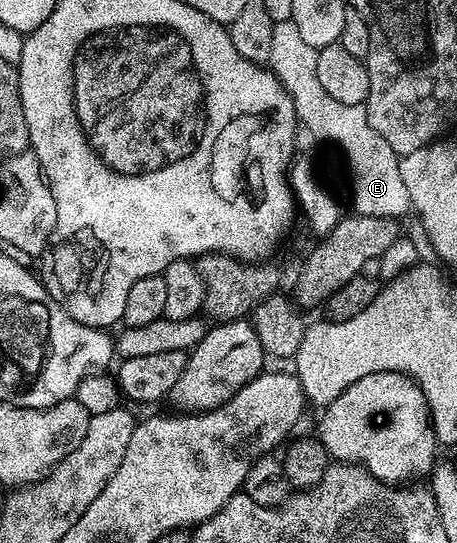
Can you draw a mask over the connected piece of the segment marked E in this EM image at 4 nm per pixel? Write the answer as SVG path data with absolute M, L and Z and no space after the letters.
M294 19L275 23L272 39L272 51L268 67L278 77L280 83L289 92L294 100L296 119L317 138L329 140L337 144L347 162L349 174L351 176L351 196L353 198L354 211L365 216L377 216L378 218L402 219L402 215L410 213L410 202L406 191L405 182L401 179L400 157L393 152L393 148L376 131L369 122L366 105L343 104L326 92L321 85L321 80L317 75L317 56L319 55L318 47L306 43L298 31Z

